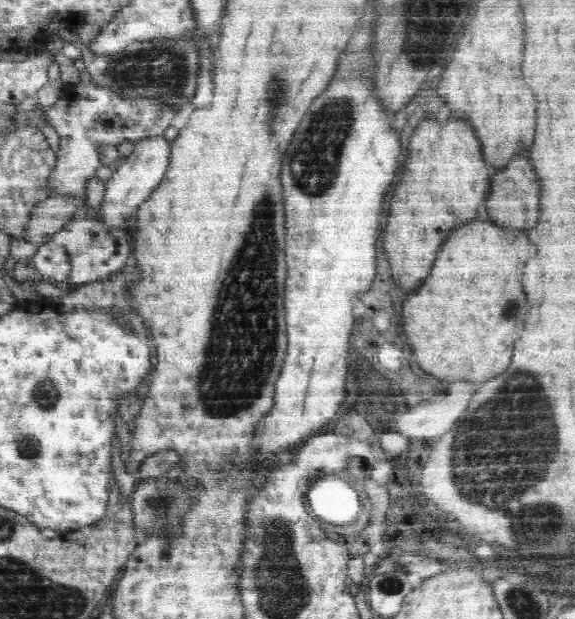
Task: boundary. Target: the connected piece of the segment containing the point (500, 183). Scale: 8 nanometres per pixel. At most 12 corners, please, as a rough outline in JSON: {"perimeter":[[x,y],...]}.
{"perimeter":[[527,157],[491,179],[489,221],[533,229],[539,179]]}

